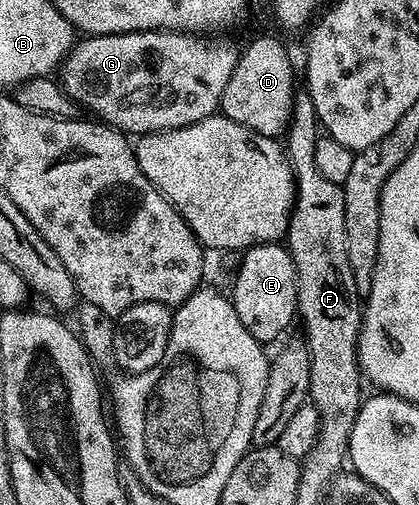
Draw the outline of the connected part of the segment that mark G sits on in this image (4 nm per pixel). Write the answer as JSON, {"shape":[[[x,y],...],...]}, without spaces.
{"shape":[[[163,30],[91,35],[82,38],[82,43],[81,40],[74,42],[69,56],[59,68],[59,84],[76,104],[84,110],[86,107],[94,111],[100,122],[130,136],[186,127],[209,118],[220,108],[223,89],[227,89],[227,81],[231,81],[231,73],[237,64],[239,47],[229,39],[217,38],[221,37]]]}

